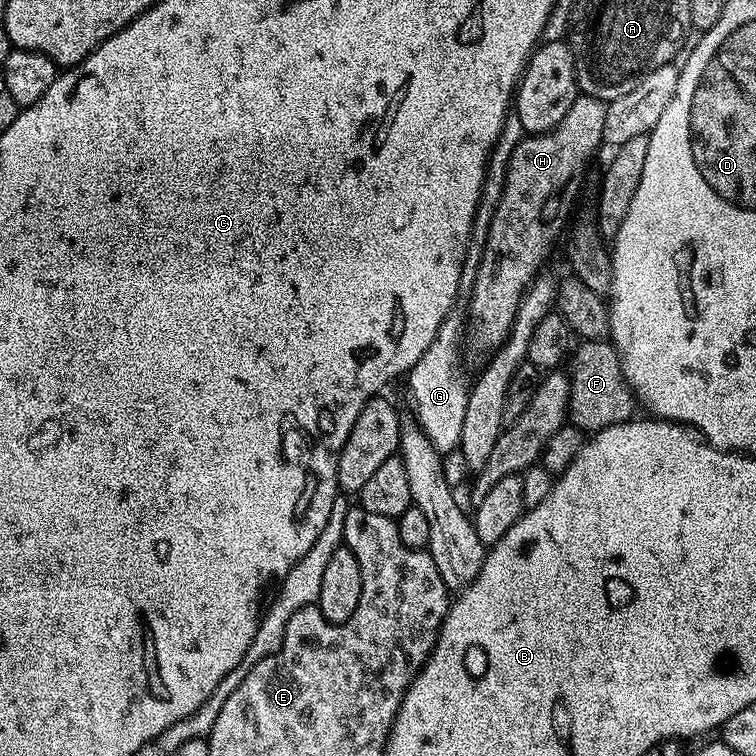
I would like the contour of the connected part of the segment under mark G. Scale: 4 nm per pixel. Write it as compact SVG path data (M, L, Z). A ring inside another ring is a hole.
M469 243L464 255L462 278L458 282L456 304L446 314L442 326L438 326L438 334L434 334L434 342L430 342L430 346L426 346L426 354L422 354L422 358L418 358L416 365L406 373L408 404L412 407L413 416L411 419L416 427L423 430L424 436L430 438L436 451L441 454L455 452L460 447L462 418L466 418L466 402L470 387L469 381L467 379L464 381L460 370L460 343L464 340L466 309L469 297L474 290L474 282L483 253L483 243Z

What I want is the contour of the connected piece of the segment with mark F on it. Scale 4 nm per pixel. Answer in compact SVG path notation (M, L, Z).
M607 339L577 343L570 356L570 364L571 360L572 369L566 372L570 382L568 420L581 432L601 432L606 426L625 424L637 415L638 401L624 380L620 356Z

